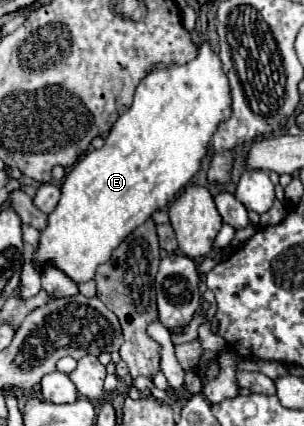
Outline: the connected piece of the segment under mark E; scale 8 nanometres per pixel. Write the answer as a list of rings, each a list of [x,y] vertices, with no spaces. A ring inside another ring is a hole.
[[[209,44],[199,46],[195,60],[183,66],[173,64],[171,68],[155,70],[145,76],[135,90],[131,108],[113,124],[105,138],[105,146],[83,154],[83,158],[65,176],[59,204],[47,216],[47,226],[41,230],[39,246],[33,254],[33,266],[37,272],[41,274],[45,264],[53,264],[75,284],[91,280],[97,266],[111,258],[113,248],[117,248],[139,224],[151,218],[153,212],[165,208],[169,200],[173,200],[173,196],[193,178],[217,124],[231,114],[229,102],[227,76],[221,70],[219,56],[209,48]]]

